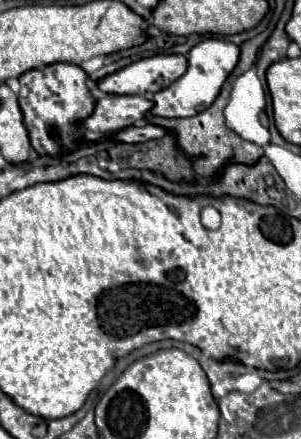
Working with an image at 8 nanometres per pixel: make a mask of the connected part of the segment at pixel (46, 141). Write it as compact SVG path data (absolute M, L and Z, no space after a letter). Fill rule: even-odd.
M55 62L45 68L33 68L19 76L19 108L23 112L23 124L29 132L33 150L39 156L59 160L67 152L75 152L87 144L87 138L77 126L95 110L95 98L87 86L87 72L77 64Z

